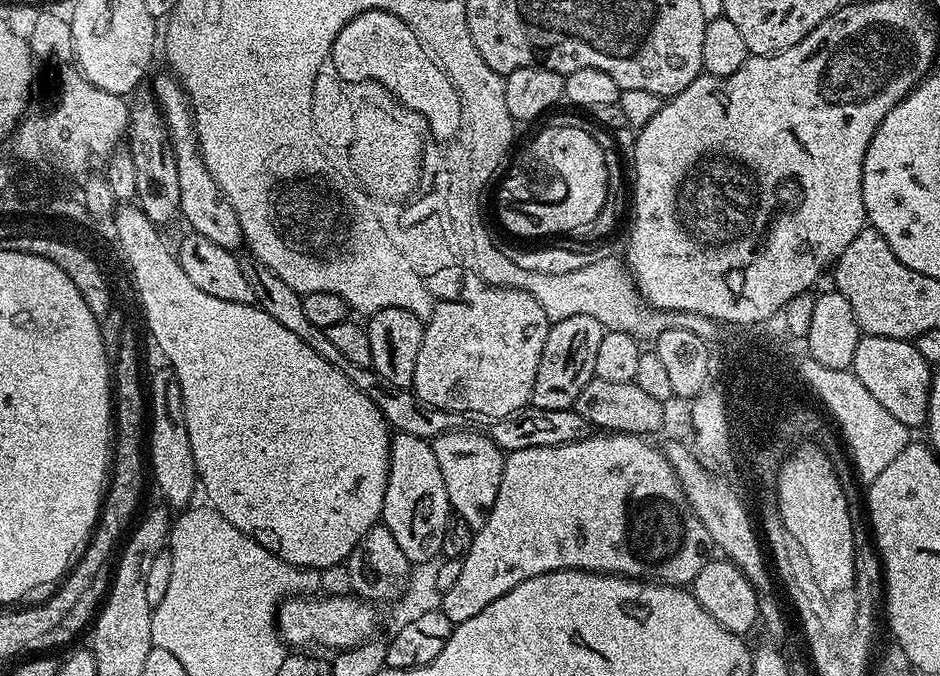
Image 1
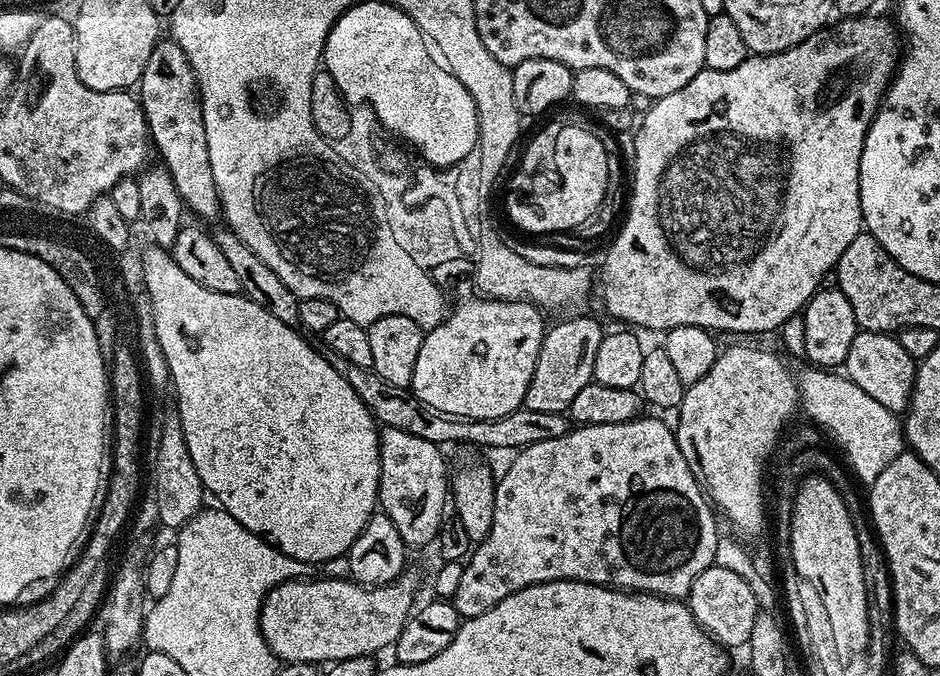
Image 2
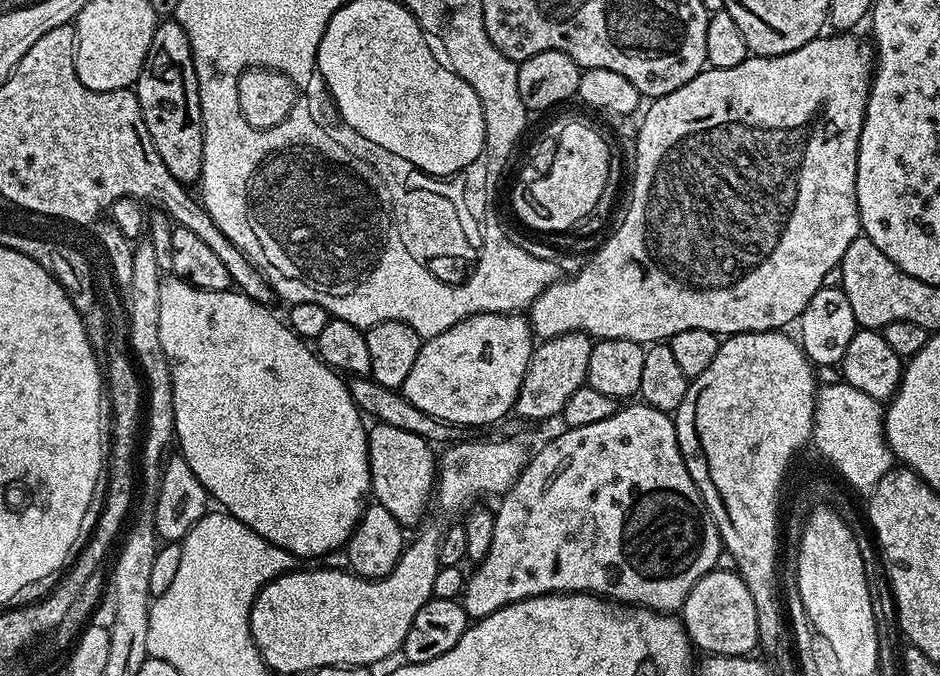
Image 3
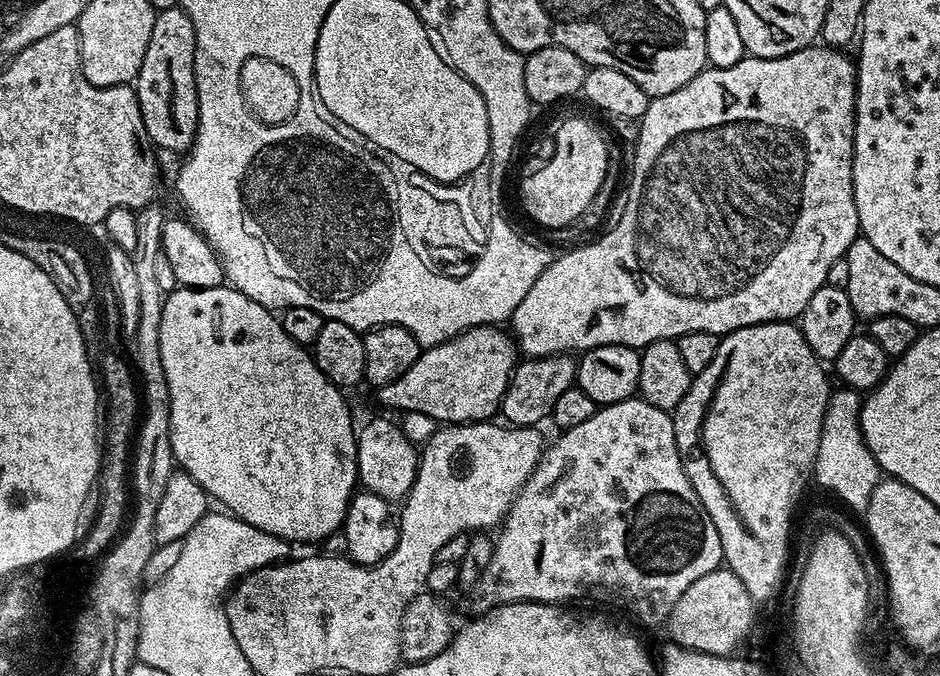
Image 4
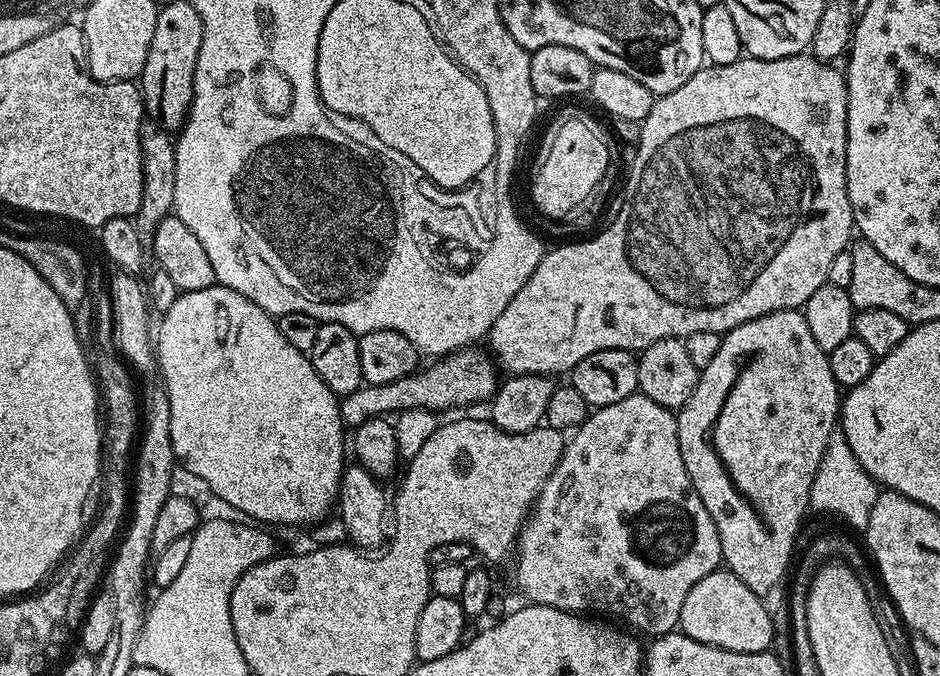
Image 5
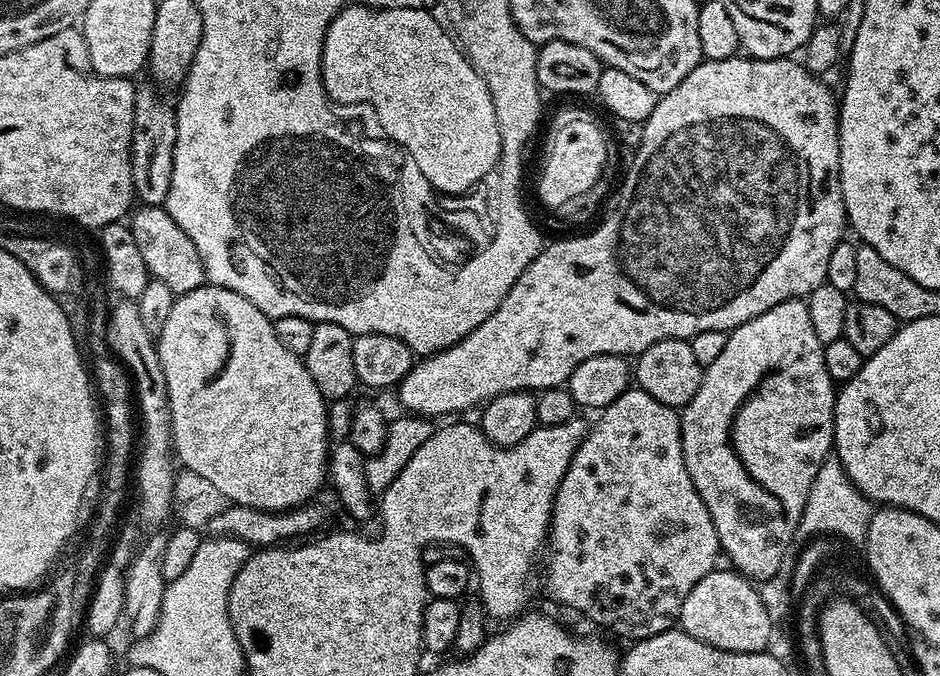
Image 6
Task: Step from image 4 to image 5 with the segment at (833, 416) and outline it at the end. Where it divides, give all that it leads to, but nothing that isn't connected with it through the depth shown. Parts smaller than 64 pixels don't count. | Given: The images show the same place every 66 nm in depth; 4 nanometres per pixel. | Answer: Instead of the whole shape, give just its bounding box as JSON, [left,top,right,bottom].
[808,434,881,530]

